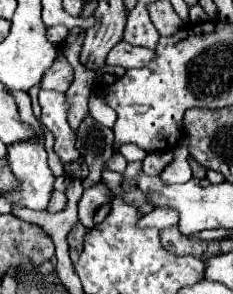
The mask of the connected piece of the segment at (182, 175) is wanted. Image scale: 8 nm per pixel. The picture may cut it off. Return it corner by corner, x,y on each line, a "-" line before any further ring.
180,143
174,149
174,161
160,173
160,177
166,183
184,183
192,177
192,169
188,165
188,157
190,157
190,149
186,143

